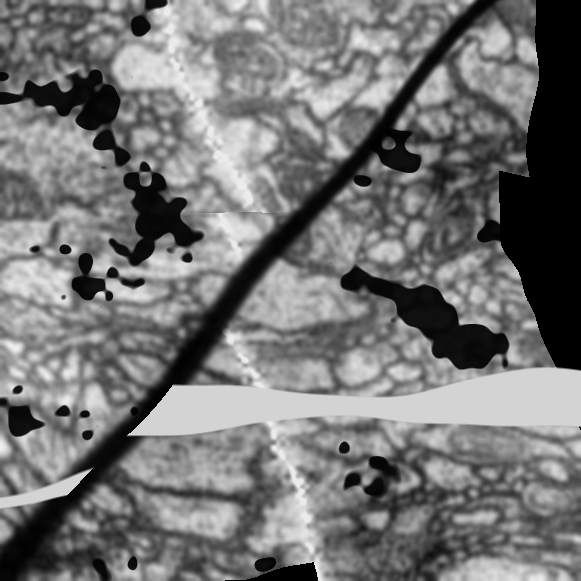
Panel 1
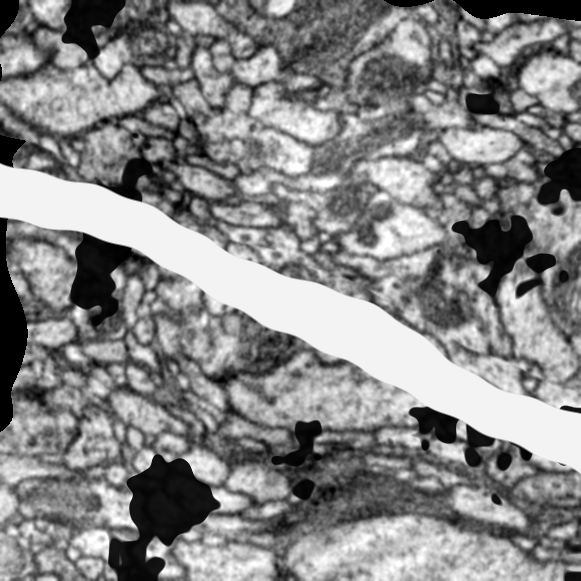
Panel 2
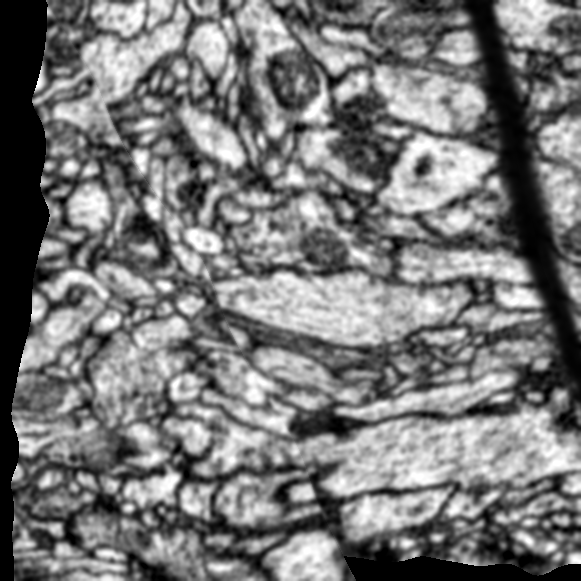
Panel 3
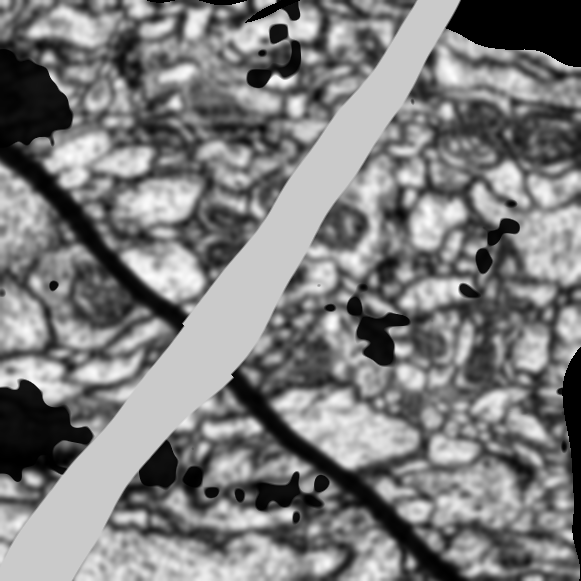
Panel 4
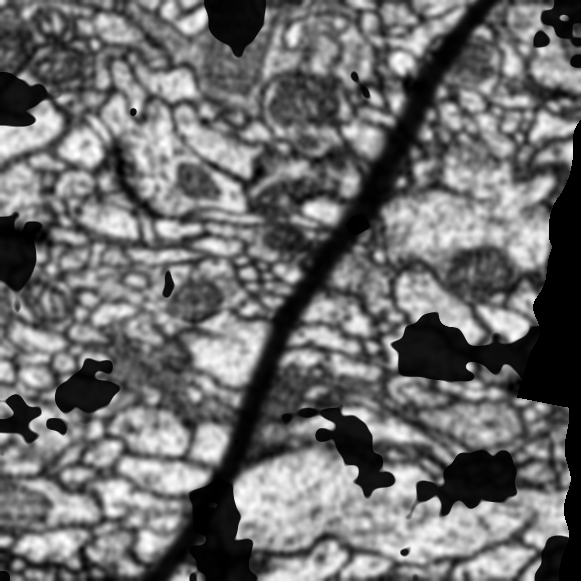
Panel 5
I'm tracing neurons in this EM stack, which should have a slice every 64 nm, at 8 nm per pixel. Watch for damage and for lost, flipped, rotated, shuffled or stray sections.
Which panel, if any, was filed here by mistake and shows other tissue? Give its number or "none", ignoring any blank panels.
none

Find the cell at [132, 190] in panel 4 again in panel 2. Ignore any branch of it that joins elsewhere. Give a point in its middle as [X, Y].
[406, 179]

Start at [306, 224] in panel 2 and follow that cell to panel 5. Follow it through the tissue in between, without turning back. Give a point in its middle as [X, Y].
[218, 246]

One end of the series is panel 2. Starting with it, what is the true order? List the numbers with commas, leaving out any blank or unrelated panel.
2, 5, 1, 3, 4

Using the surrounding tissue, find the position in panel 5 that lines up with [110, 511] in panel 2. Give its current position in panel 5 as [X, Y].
[62, 512]

